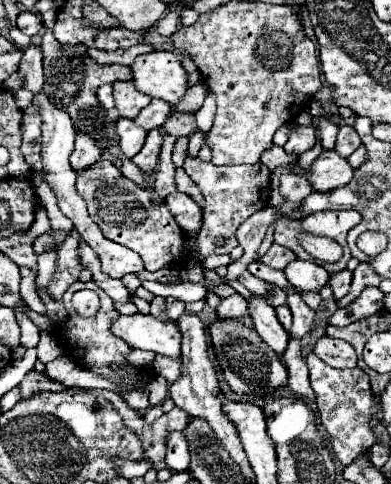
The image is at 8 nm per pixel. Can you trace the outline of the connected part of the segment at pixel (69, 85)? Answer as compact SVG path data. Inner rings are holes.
M46 30L42 40L42 52L44 52L44 94L50 98L50 102L64 110L78 132L90 134L102 150L106 150L110 144L118 146L118 134L116 134L116 120L108 120L108 112L100 106L96 98L96 90L106 82L126 82L132 80L132 70L128 66L100 66L86 54L86 46L60 46L56 42L52 30Z

